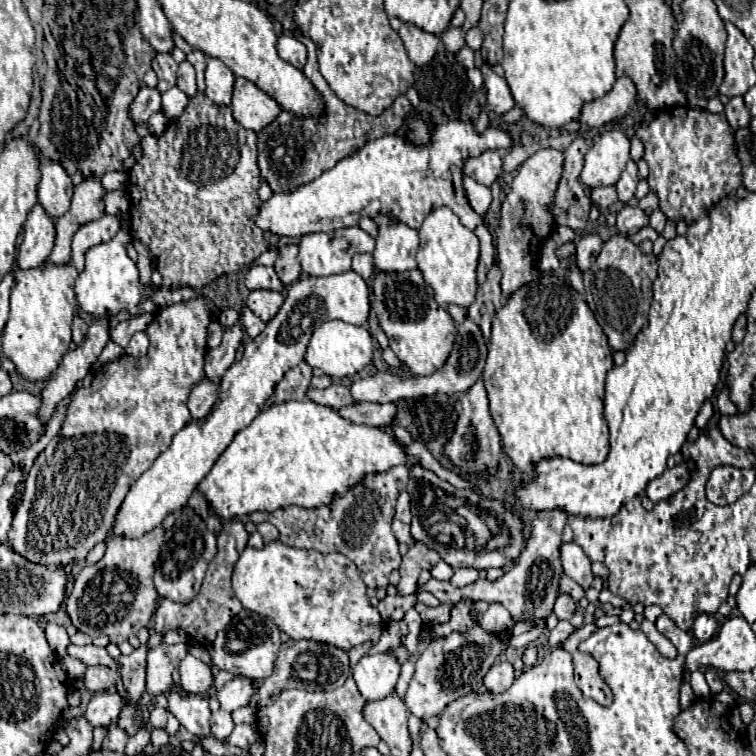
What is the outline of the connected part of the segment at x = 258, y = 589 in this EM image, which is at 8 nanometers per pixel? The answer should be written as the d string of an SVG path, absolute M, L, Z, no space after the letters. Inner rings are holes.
M272 541L264 545L264 549L246 547L234 567L232 589L248 611L272 619L280 627L280 631L284 631L290 639L312 639L326 645L334 645L342 651L350 651L352 647L362 645L366 641L378 643L384 631L384 621L378 609L370 605L366 585L360 579L356 565L342 553L322 555L318 551L288 547L282 541Z

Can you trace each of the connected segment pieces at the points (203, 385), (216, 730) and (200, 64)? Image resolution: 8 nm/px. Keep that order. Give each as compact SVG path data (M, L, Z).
M208 377L202 379L200 383L196 383L196 387L192 389L190 399L188 399L188 409L192 413L192 419L204 419L204 415L208 415L208 411L216 403L218 389L220 387L214 381L210 381Z
M218 709L218 711L212 713L212 717L210 717L210 733L212 733L212 737L228 739L232 729L234 729L234 721L232 721L228 711Z
M194 49L188 55L188 61L194 65L196 69L196 79L198 79L198 91L204 91L204 69L206 69L206 55L198 49Z

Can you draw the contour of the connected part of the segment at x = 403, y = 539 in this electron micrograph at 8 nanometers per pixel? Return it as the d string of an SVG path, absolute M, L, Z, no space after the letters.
M394 519L394 523L392 523L392 531L394 531L394 535L396 535L396 539L398 539L400 543L410 545L410 543L414 541L412 535L410 535L410 527L404 525L404 523L400 523L398 519Z

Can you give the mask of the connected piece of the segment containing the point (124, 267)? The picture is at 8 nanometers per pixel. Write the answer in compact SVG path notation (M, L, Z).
M124 227L118 231L118 235L112 241L100 243L100 245L88 249L86 269L76 279L76 299L78 299L82 311L86 311L94 317L118 315L122 311L138 315L140 313L140 307L138 307L140 301L152 297L152 287L144 285L140 281L140 271L124 249L124 243L130 239L132 239L130 231Z

